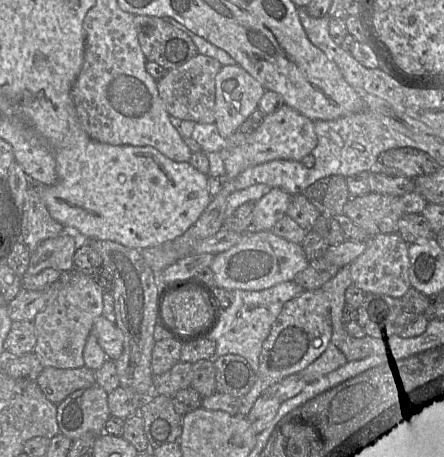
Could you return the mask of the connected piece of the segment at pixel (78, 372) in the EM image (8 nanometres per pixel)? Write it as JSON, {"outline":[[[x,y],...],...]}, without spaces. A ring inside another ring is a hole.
{"outline":[[[83,366],[74,369],[44,367],[36,382],[46,398],[55,404],[78,389],[96,383],[95,371]]]}

